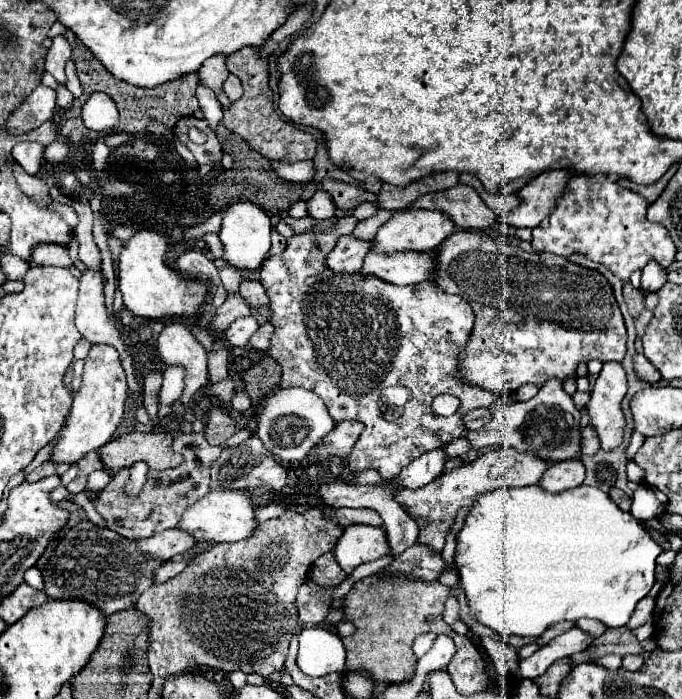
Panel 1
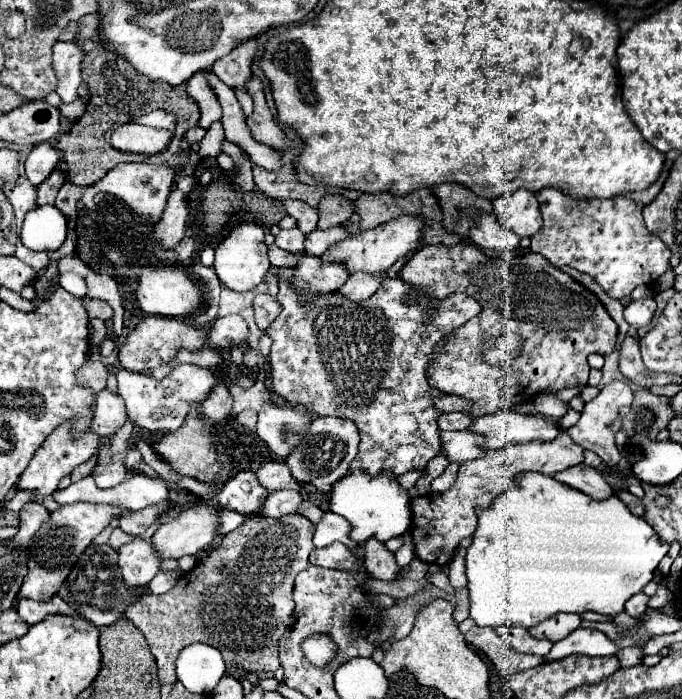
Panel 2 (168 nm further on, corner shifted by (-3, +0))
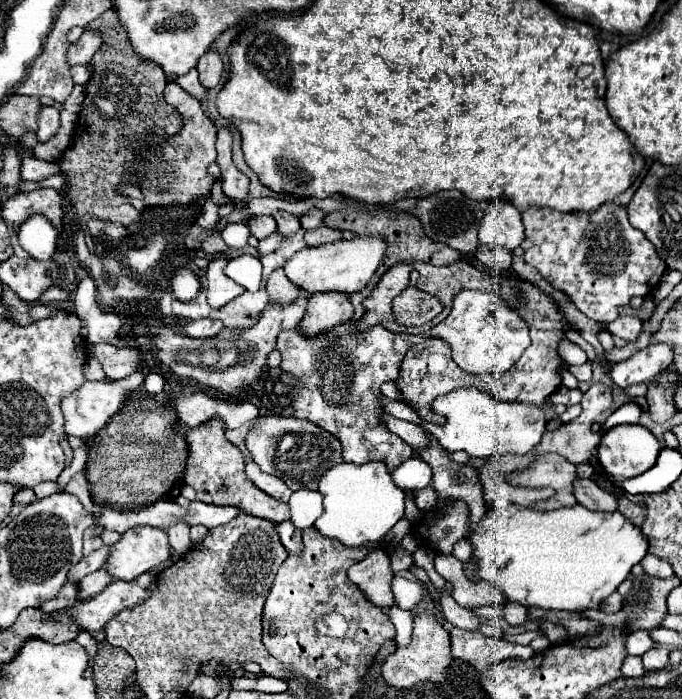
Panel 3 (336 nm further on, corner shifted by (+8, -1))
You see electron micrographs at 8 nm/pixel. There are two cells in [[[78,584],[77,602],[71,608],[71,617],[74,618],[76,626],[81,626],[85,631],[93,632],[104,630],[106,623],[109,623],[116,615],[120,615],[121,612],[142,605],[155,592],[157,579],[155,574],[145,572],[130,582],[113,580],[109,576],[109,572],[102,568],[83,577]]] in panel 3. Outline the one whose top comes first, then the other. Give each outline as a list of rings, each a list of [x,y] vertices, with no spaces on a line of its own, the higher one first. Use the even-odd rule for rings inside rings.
[[[104,568],[97,569],[97,571],[83,577],[83,579],[78,582],[77,602],[93,599],[93,596],[102,593],[104,587],[107,587],[111,581],[113,581],[113,578],[109,576],[109,572],[104,570]]]
[[[145,572],[133,581],[113,580],[104,591],[93,599],[76,602],[71,608],[71,617],[76,626],[93,632],[104,630],[106,623],[121,612],[142,605],[157,588],[156,575]]]

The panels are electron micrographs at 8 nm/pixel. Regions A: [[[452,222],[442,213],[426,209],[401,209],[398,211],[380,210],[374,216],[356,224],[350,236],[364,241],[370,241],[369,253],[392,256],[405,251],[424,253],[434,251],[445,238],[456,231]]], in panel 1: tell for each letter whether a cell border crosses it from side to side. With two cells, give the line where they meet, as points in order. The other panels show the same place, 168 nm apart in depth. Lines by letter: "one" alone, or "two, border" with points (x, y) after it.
A: two, border (395, 213), (376, 230), (370, 241)

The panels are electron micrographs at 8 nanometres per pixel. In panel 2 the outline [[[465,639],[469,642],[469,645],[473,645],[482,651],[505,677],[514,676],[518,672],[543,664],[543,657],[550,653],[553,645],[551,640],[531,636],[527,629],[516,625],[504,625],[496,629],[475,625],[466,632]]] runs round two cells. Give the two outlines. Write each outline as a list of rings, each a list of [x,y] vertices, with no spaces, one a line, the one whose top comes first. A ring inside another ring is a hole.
[[[473,626],[466,632],[465,639],[491,660],[503,676],[514,676],[518,672],[543,664],[542,656],[522,654],[508,645],[495,628]]]
[[[504,625],[495,630],[498,631],[498,634],[500,634],[508,645],[512,645],[514,650],[522,654],[544,657],[546,654],[549,654],[550,649],[552,649],[553,642],[551,640],[531,636],[531,633],[524,627]]]

